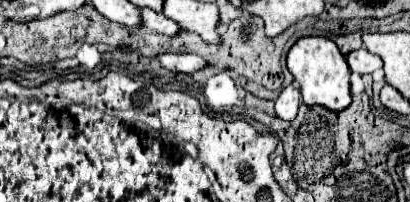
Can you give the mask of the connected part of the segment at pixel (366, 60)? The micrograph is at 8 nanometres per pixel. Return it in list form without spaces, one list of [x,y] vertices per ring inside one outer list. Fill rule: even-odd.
[[[359,48],[359,50],[353,50],[347,54],[347,64],[353,72],[357,74],[371,74],[373,70],[381,68],[381,58],[377,58],[375,54],[367,52],[365,48]]]

